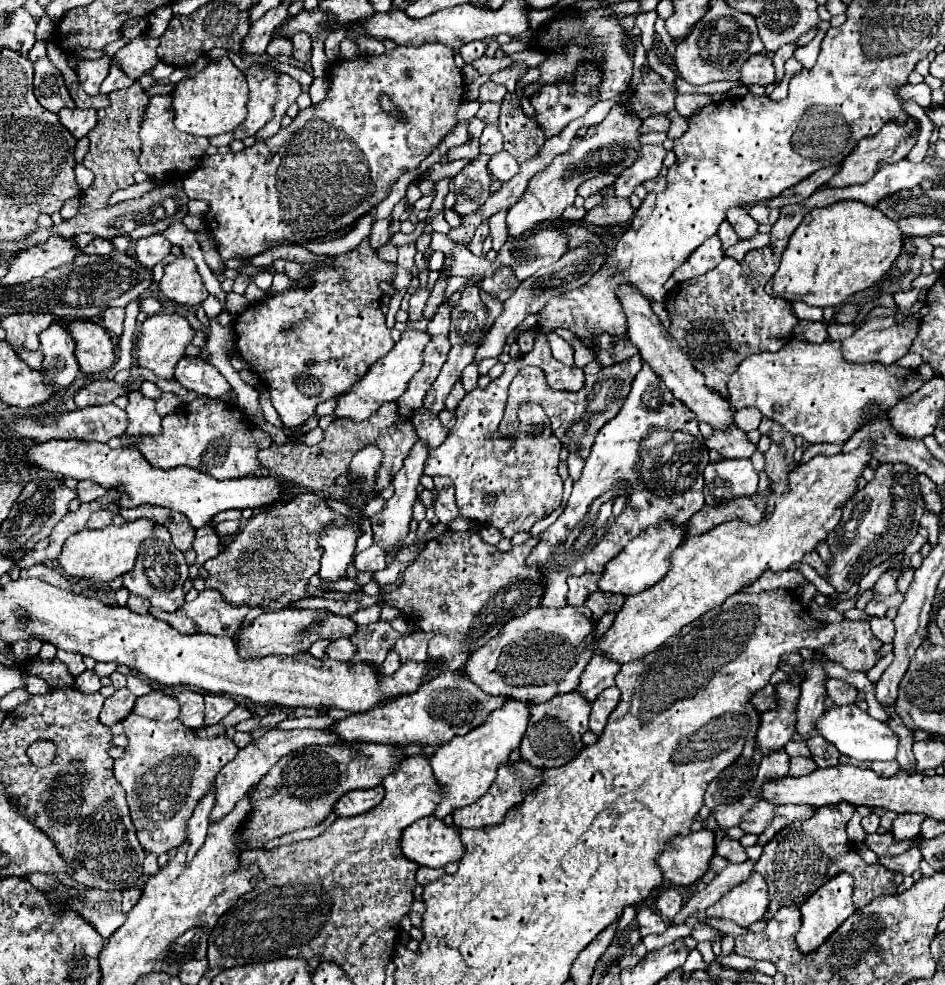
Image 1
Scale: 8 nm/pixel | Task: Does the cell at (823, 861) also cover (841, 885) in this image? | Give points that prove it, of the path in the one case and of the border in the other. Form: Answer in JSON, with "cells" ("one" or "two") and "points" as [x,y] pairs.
{"cells":"two","points":[[799,907],[814,892],[817,892],[831,879],[834,879],[837,873],[847,872],[854,879],[852,888],[855,910]]}

